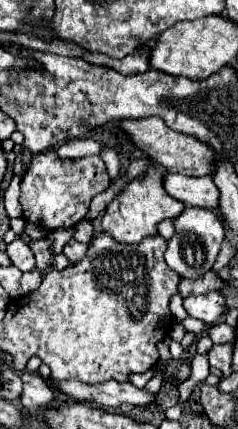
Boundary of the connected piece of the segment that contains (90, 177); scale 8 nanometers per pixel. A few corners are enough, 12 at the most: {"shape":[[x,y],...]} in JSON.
{"shape":[[35,154],[21,180],[23,218],[73,228],[109,188],[101,156]]}

